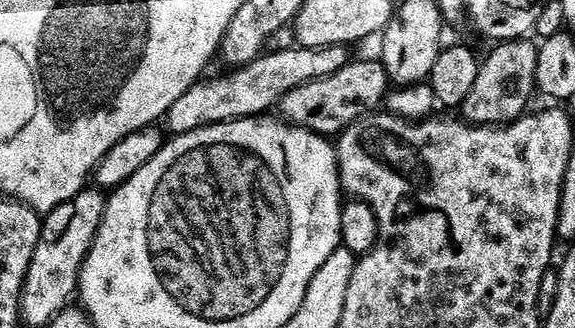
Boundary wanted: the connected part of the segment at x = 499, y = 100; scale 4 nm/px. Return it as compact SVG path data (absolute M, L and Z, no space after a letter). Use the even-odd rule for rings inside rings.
M532 39L505 41L493 49L496 50L488 58L481 60L478 79L474 79L474 88L466 95L462 106L463 120L469 125L511 125L529 112L528 104L538 93L536 72L540 51L537 42Z

